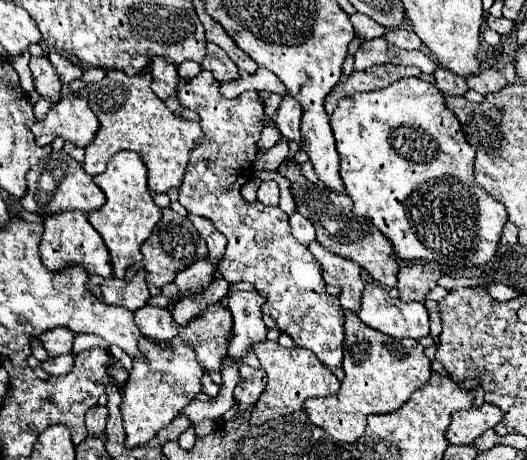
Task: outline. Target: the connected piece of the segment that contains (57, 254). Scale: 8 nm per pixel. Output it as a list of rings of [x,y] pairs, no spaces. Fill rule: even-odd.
[[[63,211],[59,215],[51,215],[45,219],[43,223],[45,231],[41,235],[41,245],[39,245],[39,253],[43,259],[43,265],[53,271],[59,273],[67,267],[79,265],[83,267],[89,275],[99,275],[103,279],[113,279],[111,273],[111,255],[107,253],[107,247],[103,245],[103,239],[99,237],[99,233],[93,229],[93,225],[87,221],[87,217],[79,211]]]

